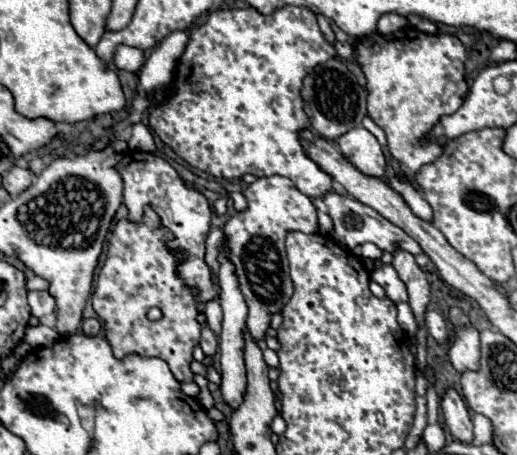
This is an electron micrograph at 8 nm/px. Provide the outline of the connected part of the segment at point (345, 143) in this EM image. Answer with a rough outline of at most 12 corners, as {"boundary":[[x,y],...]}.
{"boundary":[[364,126],[338,138],[342,154],[364,174],[384,176],[384,154]]}

